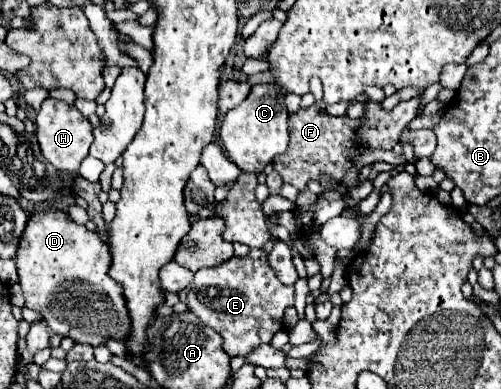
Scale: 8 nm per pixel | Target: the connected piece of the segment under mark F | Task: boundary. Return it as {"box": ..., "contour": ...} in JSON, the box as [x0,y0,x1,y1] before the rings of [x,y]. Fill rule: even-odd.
{"box":[273,106,397,190],"contour":[[[319,106],[301,108],[297,114],[289,116],[289,148],[287,154],[281,154],[275,158],[273,168],[281,174],[283,182],[295,186],[297,190],[307,188],[307,182],[317,182],[323,174],[331,176],[333,180],[341,182],[343,174],[355,164],[357,168],[363,168],[365,164],[373,162],[397,162],[397,156],[393,152],[381,152],[381,150],[367,150],[367,148],[355,148],[355,128],[359,126],[359,120],[351,120],[347,116],[331,116]],[[347,154],[353,154],[353,162],[347,160]]]}

